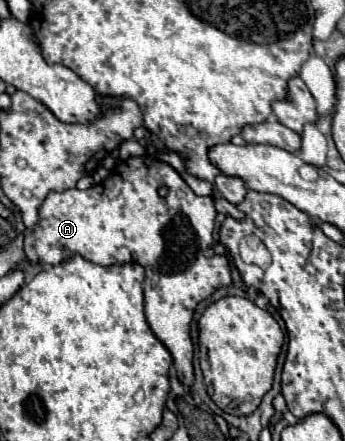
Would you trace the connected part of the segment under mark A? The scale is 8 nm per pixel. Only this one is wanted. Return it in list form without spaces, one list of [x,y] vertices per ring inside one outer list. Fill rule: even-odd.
[[[138,156],[128,158],[112,168],[112,174],[88,188],[88,190],[64,190],[64,192],[50,192],[42,206],[38,208],[38,224],[34,230],[26,230],[24,234],[24,252],[30,262],[46,262],[46,264],[60,264],[76,254],[84,260],[112,266],[112,264],[128,264],[138,262],[146,268],[146,282],[144,282],[144,298],[146,298],[146,322],[156,334],[156,338],[168,348],[174,360],[174,368],[182,374],[182,384],[190,390],[190,382],[194,382],[194,344],[190,338],[190,324],[194,318],[196,306],[212,296],[218,288],[230,286],[230,262],[226,256],[206,258],[204,250],[214,242],[214,220],[216,208],[212,198],[196,196],[190,186],[182,180],[182,176],[168,164],[158,162],[152,156]],[[166,184],[170,188],[166,198],[158,196],[158,188]]]

